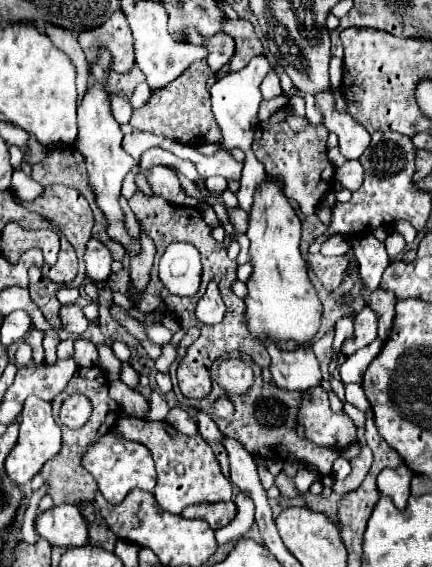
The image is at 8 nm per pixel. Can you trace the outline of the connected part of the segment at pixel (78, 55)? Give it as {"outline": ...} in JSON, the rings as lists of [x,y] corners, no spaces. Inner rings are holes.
{"outline":[[[43,23],[43,31],[51,37],[53,45],[59,47],[61,51],[65,51],[69,55],[69,59],[73,61],[73,65],[77,67],[77,91],[79,91],[79,99],[85,95],[87,91],[87,81],[89,81],[89,67],[87,67],[87,59],[85,53],[77,41],[77,33],[71,33],[71,29],[59,29],[51,23]]]}

